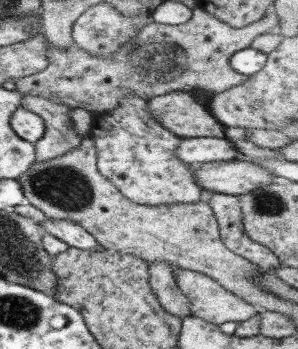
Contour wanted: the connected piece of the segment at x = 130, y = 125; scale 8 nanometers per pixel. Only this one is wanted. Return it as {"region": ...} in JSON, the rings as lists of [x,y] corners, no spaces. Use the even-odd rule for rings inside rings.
{"region":[[[126,94],[118,100],[118,106],[110,111],[102,111],[100,114],[93,113],[92,128],[89,136],[94,142],[96,150],[96,167],[98,173],[106,178],[121,194],[132,203],[160,208],[162,205],[195,204],[199,202],[200,188],[193,180],[193,168],[195,164],[186,165],[179,162],[173,154],[180,139],[170,134],[170,130],[162,128],[146,110],[148,99],[141,95]]]}

